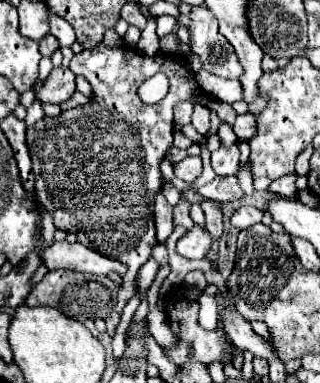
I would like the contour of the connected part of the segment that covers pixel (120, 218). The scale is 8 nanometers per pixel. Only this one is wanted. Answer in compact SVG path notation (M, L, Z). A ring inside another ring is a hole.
M97 44L91 50L83 50L73 56L69 66L81 66L85 74L91 74L93 86L93 100L85 106L77 106L73 110L61 112L59 116L45 116L37 124L27 128L27 146L33 160L35 172L35 194L37 200L53 214L55 226L59 230L73 230L83 246L117 260L127 266L123 276L123 284L119 288L119 302L113 314L105 320L109 336L115 334L115 328L121 320L125 304L137 294L137 274L139 268L151 258L151 252L157 244L155 238L155 222L153 222L153 198L163 184L163 176L159 172L159 162L165 156L167 148L171 146L173 136L173 106L179 100L191 100L198 90L198 99L210 110L215 110L221 121L233 124L235 110L228 103L219 103L205 95L197 82L195 74L187 68L185 62L179 58L161 58L161 56L145 56L135 52L129 46L115 46L109 48L105 44ZM157 72L165 72L171 88L165 100L157 104L145 104L137 90L139 86Z

